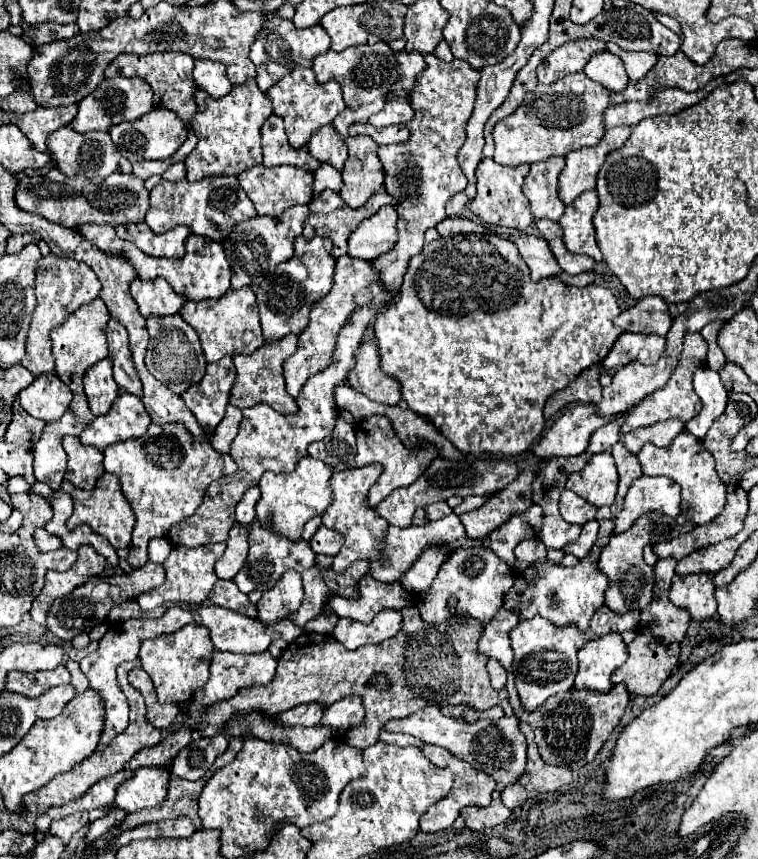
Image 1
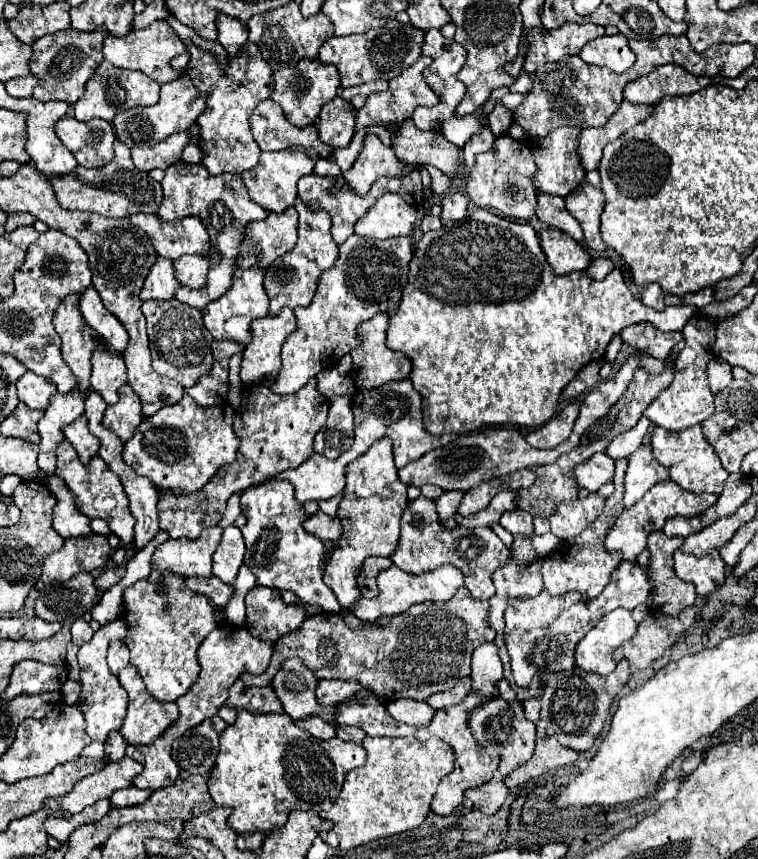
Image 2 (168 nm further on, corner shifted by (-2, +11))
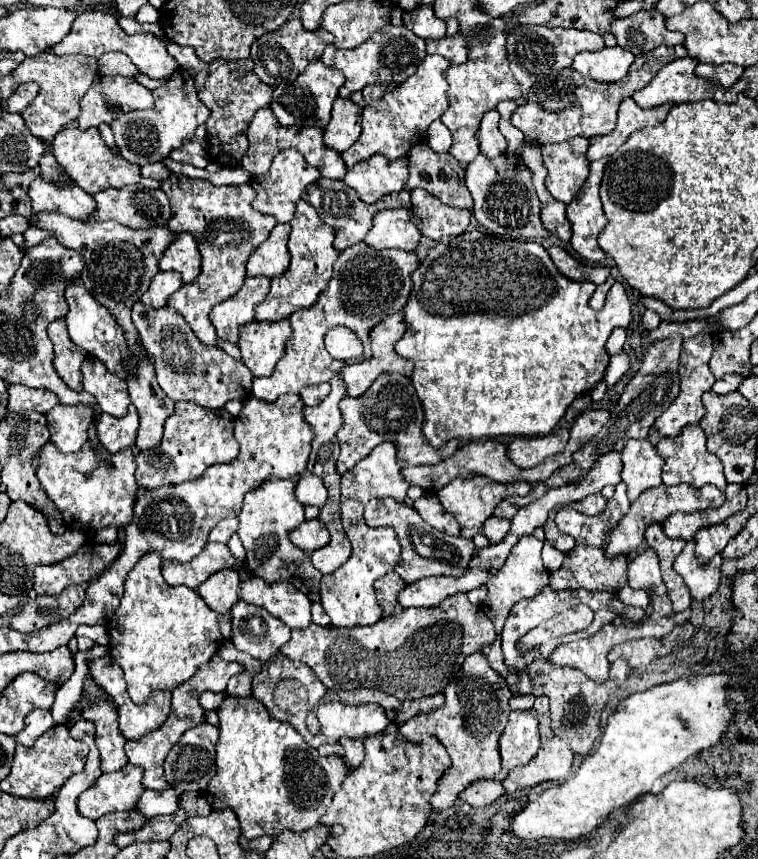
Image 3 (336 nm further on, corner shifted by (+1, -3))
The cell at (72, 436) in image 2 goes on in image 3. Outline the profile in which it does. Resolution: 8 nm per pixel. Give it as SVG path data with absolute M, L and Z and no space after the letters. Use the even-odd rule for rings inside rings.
M59 404L45 414L51 442L61 452L77 452L87 442L87 428L93 422L93 408L87 404Z

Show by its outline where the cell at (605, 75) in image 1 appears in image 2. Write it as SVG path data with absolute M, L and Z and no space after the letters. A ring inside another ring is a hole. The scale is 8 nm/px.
M622 34L590 40L578 56L582 60L586 60L588 64L604 66L604 68L610 68L612 72L618 72L618 74L626 72L636 60L634 52L628 48L626 36L622 36Z

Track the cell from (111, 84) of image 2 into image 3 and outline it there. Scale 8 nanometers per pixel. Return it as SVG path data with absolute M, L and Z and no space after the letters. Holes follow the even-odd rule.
M99 74L91 88L87 90L87 94L79 100L81 104L81 112L79 112L79 128L81 130L87 130L91 126L99 126L99 124L111 124L111 120L119 118L121 114L129 112L129 110L143 110L143 108L151 108L153 106L153 96L151 96L151 90L147 90L145 86L141 86L139 82L135 80L127 80L127 78L121 78L121 76L103 76Z

